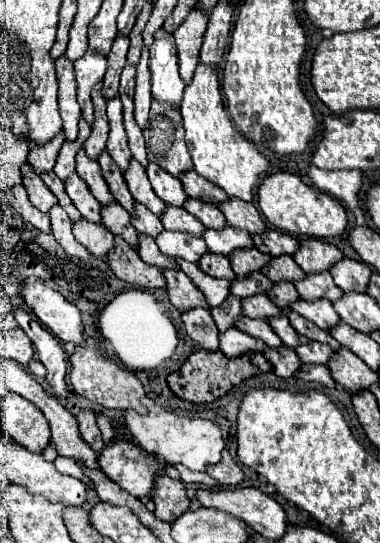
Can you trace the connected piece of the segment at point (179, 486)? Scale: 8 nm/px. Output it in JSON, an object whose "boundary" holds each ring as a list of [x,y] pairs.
{"boundary":[[[168,475],[156,477],[152,501],[156,503],[154,515],[166,523],[174,523],[174,519],[178,519],[178,515],[184,515],[190,507],[190,499],[186,495],[184,483],[170,479]]]}

